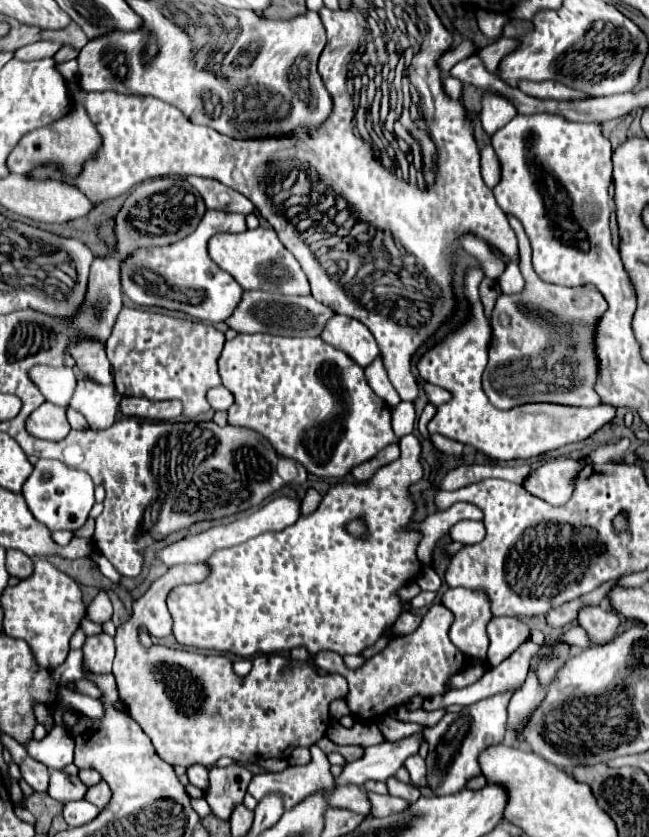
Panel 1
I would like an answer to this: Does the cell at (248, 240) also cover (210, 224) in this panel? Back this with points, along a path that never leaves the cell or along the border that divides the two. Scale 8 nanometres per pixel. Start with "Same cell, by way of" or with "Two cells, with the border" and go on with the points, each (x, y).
Two cells, with the border (209, 254), (209, 252), (207, 251), (207, 245), (209, 239), (213, 237), (213, 235), (216, 235), (220, 232), (240, 232), (241, 229), (246, 229)

